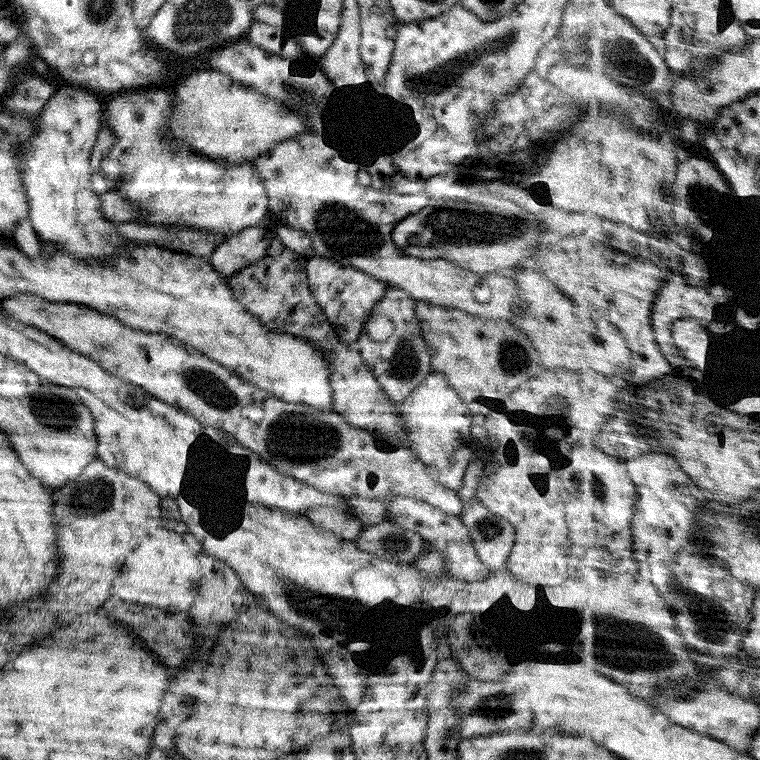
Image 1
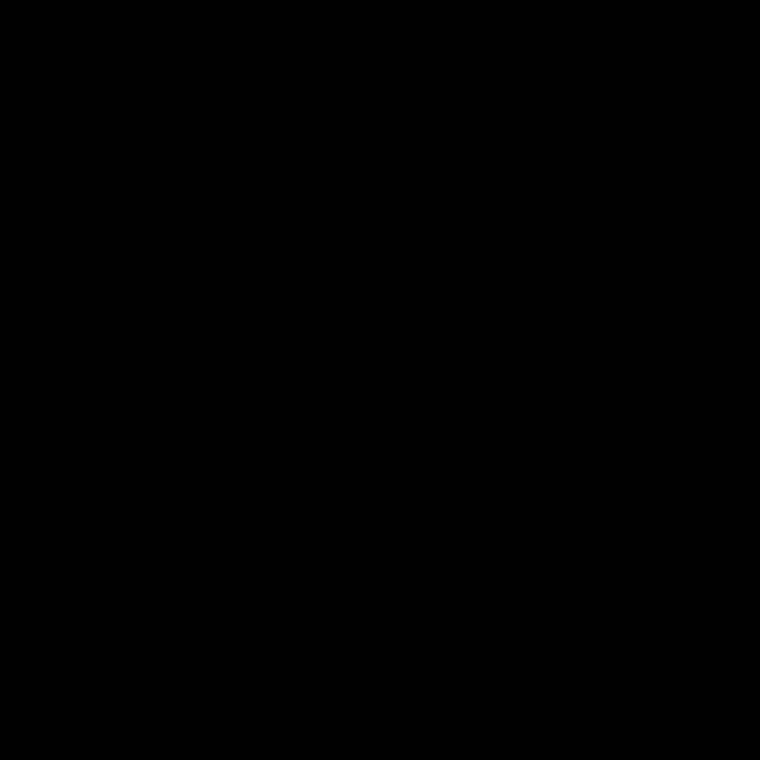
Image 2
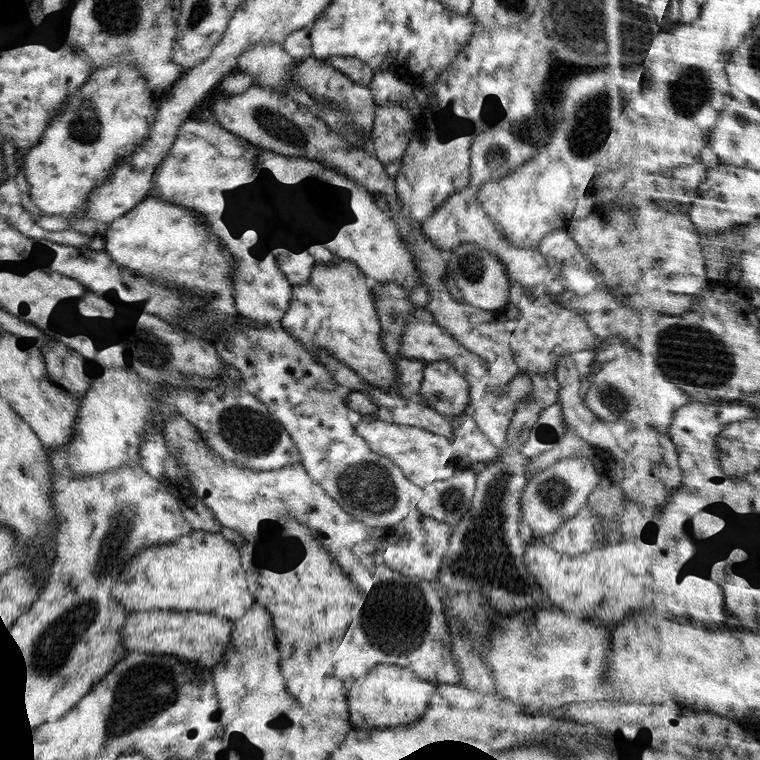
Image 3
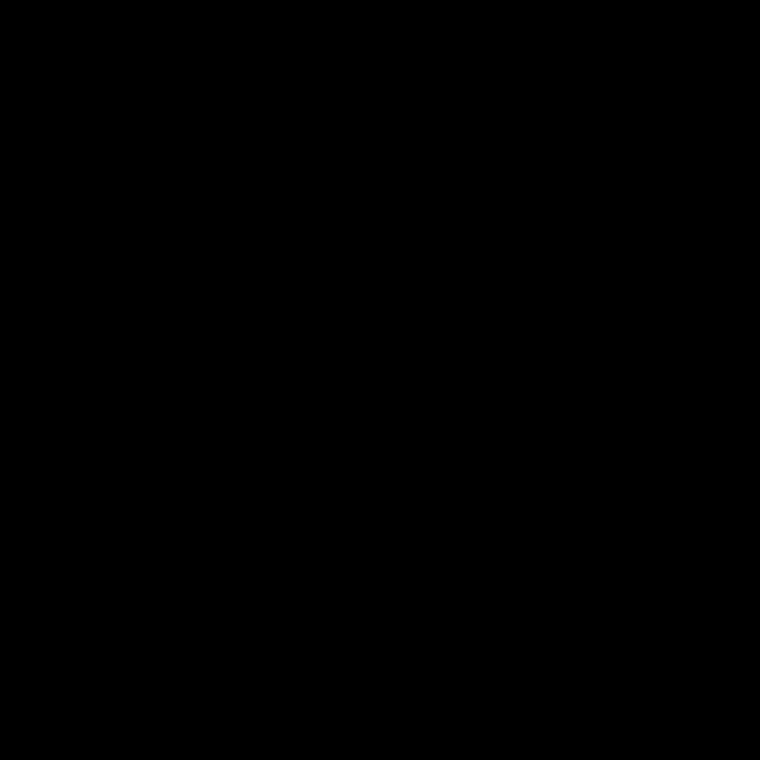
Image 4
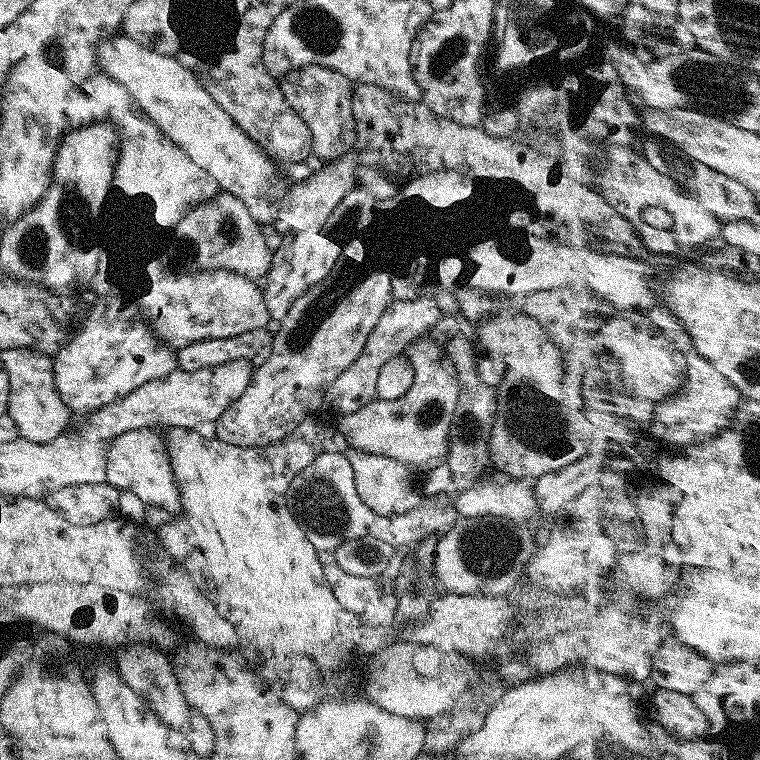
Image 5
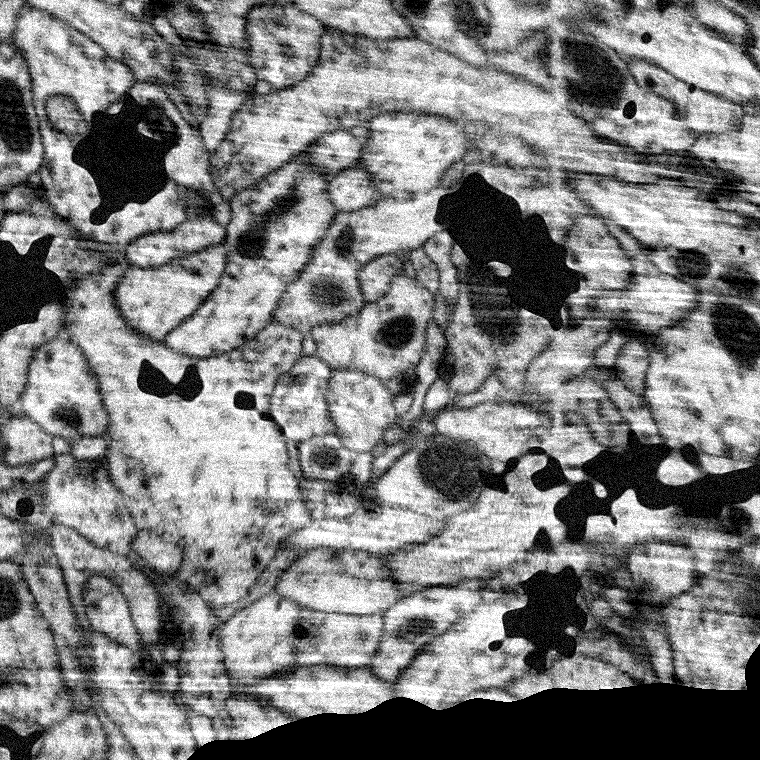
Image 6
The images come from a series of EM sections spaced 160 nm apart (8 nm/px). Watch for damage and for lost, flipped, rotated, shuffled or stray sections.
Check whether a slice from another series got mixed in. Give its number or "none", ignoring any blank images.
none

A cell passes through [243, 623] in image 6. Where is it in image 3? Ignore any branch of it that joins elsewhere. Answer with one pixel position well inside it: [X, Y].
[392, 695]

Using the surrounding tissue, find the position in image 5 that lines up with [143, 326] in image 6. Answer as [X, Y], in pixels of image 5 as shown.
[189, 414]

